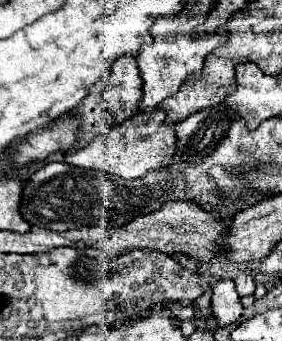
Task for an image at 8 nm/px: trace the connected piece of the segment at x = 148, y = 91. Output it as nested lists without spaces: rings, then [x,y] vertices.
[[[218,31],[214,35],[204,35],[204,37],[194,37],[194,35],[168,35],[152,45],[144,45],[136,57],[140,75],[142,75],[142,99],[140,99],[140,111],[152,107],[156,109],[166,97],[176,95],[178,87],[194,73],[200,73],[206,61],[206,55],[214,51],[216,47],[224,45],[228,39],[226,31]]]

